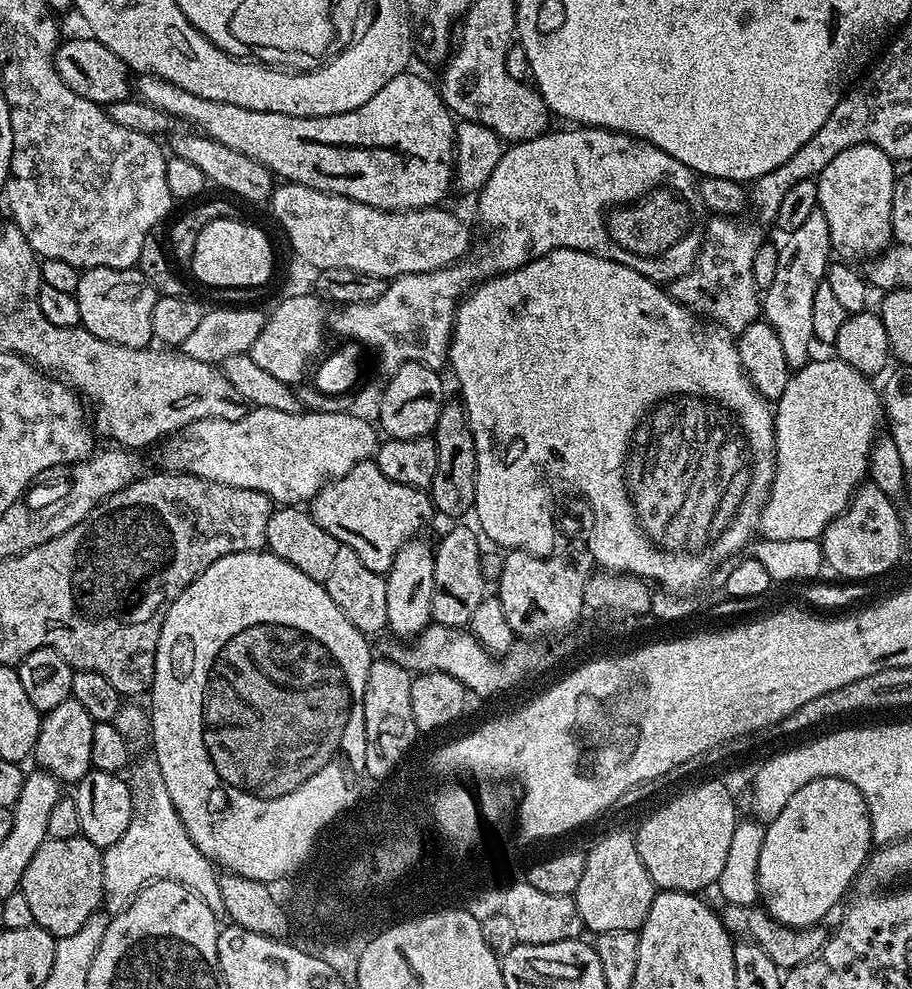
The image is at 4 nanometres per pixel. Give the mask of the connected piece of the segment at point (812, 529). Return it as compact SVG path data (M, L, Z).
M838 358L832 360L816 360L809 359L807 364L803 364L801 368L795 369L789 375L786 382L786 390L782 390L780 399L774 404L774 430L776 431L776 469L774 470L774 478L772 485L768 491L768 501L764 503L764 508L760 512L760 525L758 532L765 540L786 540L786 539L810 539L819 541L823 537L826 526L834 518L838 518L848 507L848 503L852 501L852 496L861 484L865 483L868 474L868 459L870 458L870 450L872 443L875 442L878 429L876 427L882 424L882 396L872 385L873 381L865 376L863 372L854 370L854 366L850 366L846 362L842 362Z

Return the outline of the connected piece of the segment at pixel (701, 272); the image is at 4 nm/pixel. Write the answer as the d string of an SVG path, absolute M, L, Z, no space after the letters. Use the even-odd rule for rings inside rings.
M727 216L709 219L704 233L704 247L700 249L694 266L670 284L672 299L695 312L697 317L724 325L725 330L733 334L746 330L746 326L753 324L762 312L762 292L755 284L753 269L755 252L762 243L762 237L758 229L747 228L740 222Z

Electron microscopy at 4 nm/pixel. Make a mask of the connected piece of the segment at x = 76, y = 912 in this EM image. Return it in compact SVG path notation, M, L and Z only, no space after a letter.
M85 836L62 838L61 840L44 840L38 850L34 850L34 858L30 858L30 866L26 866L26 874L22 874L20 891L26 894L30 911L34 913L34 925L45 928L51 936L62 937L74 934L90 918L90 914L101 911L104 903L104 853L94 842Z

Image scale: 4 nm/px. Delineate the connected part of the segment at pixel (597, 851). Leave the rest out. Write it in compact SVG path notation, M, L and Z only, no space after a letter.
M608 832L592 849L586 852L586 867L582 872L574 899L585 929L592 934L606 930L630 930L635 932L644 924L652 905L654 885L646 866L640 864L635 854L629 860L620 860L620 844L631 845L634 836L629 832Z

